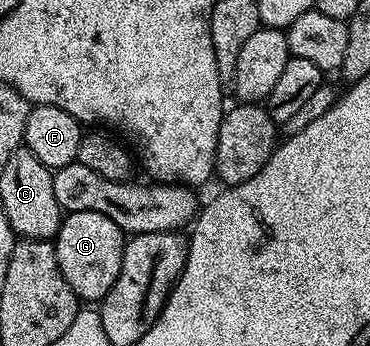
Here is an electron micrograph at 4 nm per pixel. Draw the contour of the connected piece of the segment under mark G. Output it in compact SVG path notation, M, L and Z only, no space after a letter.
M71 212L62 219L55 237L59 270L82 301L100 302L111 290L123 262L126 233L111 218L98 212Z

